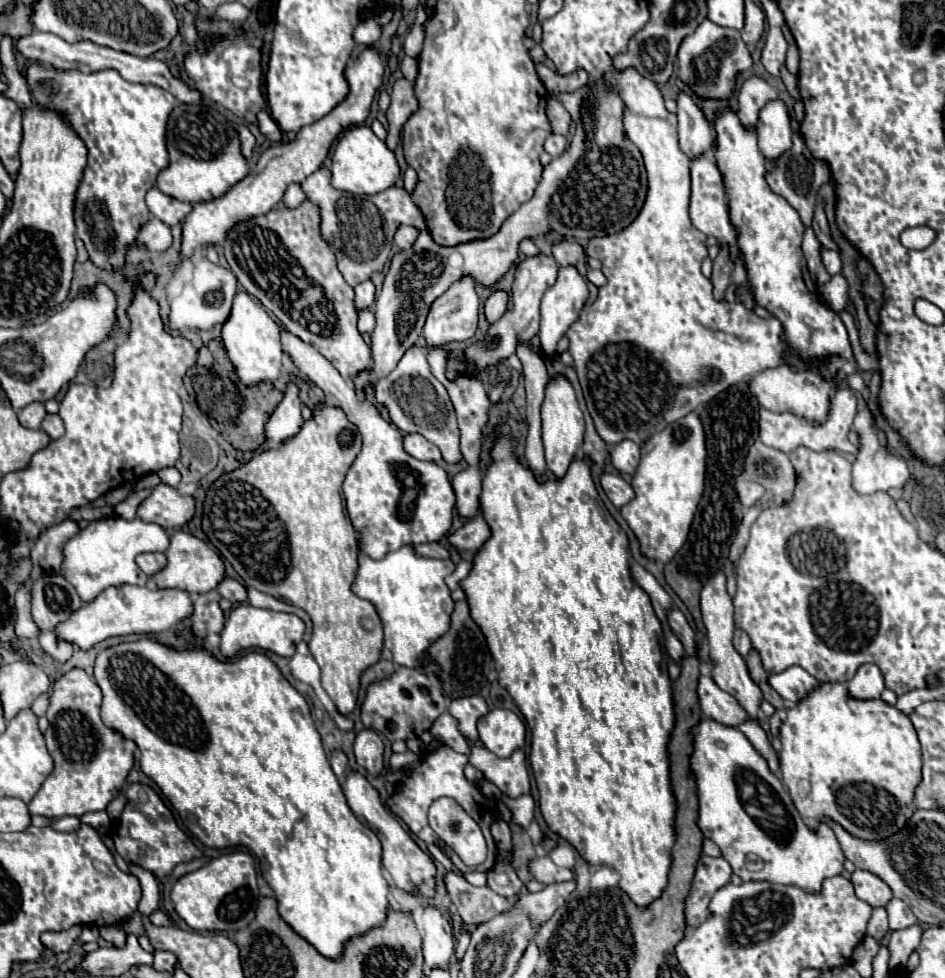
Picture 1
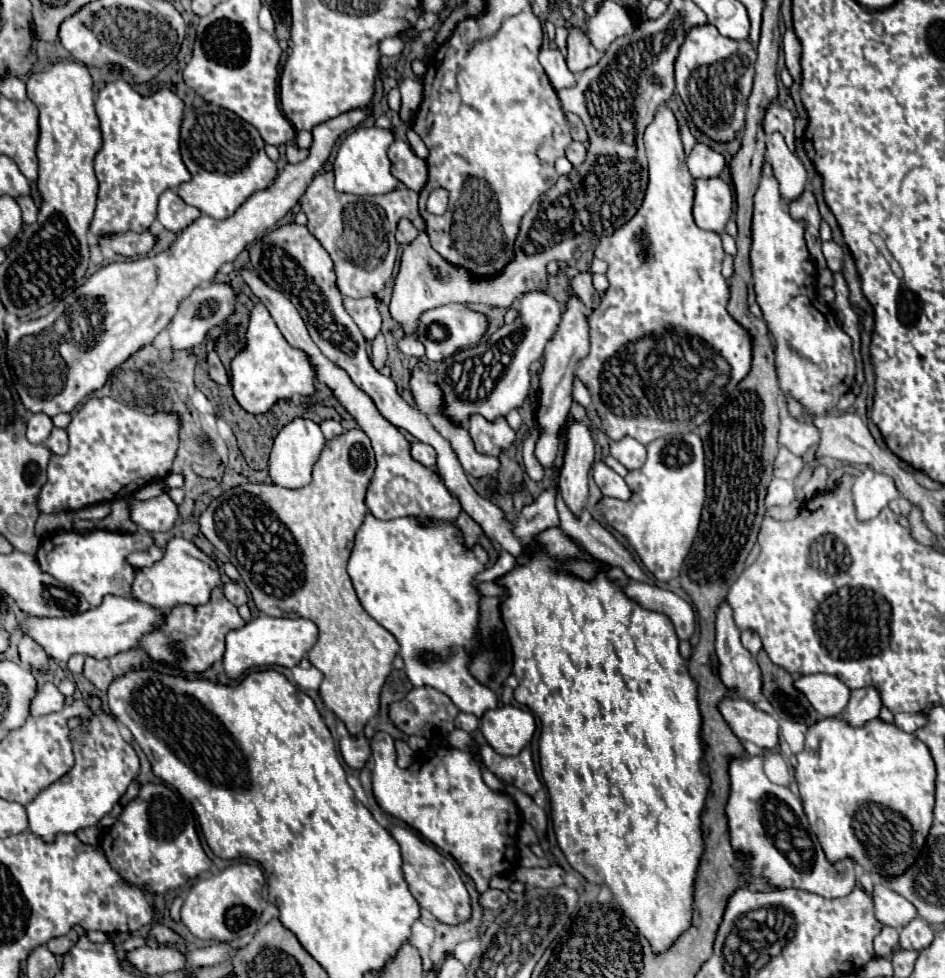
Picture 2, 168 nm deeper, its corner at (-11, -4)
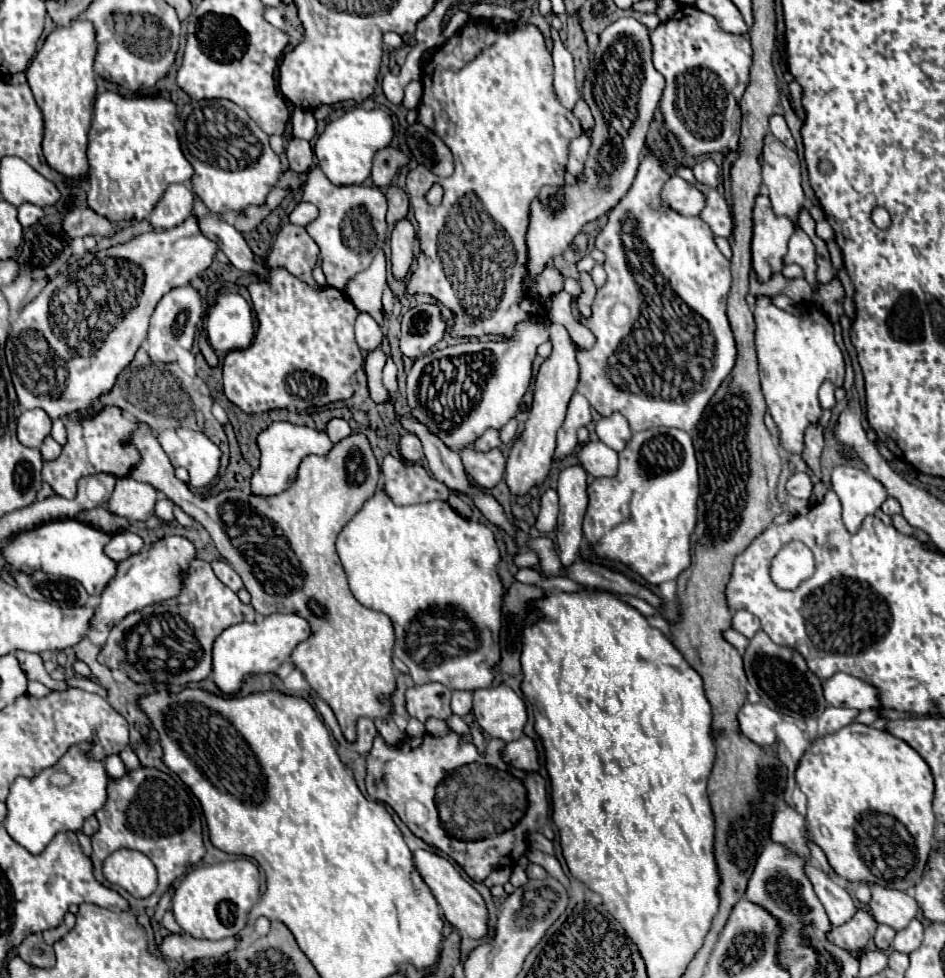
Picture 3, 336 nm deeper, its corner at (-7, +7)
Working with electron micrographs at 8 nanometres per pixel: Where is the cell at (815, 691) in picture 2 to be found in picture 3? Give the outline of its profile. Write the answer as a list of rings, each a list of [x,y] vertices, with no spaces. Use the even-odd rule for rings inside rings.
[[[837,673],[829,681],[825,681],[823,691],[827,703],[835,707],[853,707],[859,711],[881,707],[879,689],[847,673]]]

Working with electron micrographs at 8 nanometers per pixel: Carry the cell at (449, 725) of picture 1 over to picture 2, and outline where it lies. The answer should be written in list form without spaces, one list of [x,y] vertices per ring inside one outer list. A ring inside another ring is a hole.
[[[459,714],[457,716],[457,720],[455,720],[455,726],[457,728],[461,728],[461,730],[465,730],[465,732],[473,732],[473,730],[477,730],[479,728],[479,720],[473,716],[473,714]]]

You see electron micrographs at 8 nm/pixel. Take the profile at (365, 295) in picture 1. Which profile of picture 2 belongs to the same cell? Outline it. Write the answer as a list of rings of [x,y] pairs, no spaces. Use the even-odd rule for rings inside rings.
[[[375,296],[367,298],[345,298],[345,310],[353,316],[355,324],[361,328],[367,340],[373,340],[381,332],[381,314],[379,300]]]

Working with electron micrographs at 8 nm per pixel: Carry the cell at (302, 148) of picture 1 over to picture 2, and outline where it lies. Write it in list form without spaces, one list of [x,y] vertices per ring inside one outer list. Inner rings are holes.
[[[357,108],[315,126],[309,156],[299,164],[287,164],[279,170],[273,184],[251,194],[233,216],[215,220],[203,214],[177,236],[167,252],[99,268],[69,298],[57,302],[57,308],[45,318],[7,328],[7,360],[15,372],[15,388],[23,406],[33,414],[45,412],[47,416],[55,416],[59,412],[71,412],[87,394],[101,388],[115,366],[155,340],[175,316],[181,300],[195,286],[213,280],[221,264],[233,262],[245,246],[275,226],[301,200],[313,176],[327,162],[339,136],[359,126],[369,114],[369,108]],[[53,336],[59,340],[61,358],[53,358]]]

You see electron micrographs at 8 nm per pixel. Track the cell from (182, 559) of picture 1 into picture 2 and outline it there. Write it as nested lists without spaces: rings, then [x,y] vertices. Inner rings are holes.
[[[173,538],[167,548],[163,560],[149,568],[139,568],[135,572],[135,582],[131,588],[131,596],[159,610],[167,610],[175,604],[207,604],[211,592],[221,584],[221,570],[217,562],[201,552],[193,542],[185,538]]]

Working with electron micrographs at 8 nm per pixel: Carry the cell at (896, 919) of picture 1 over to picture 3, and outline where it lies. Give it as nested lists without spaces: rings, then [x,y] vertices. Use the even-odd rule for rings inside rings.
[[[913,919],[913,921],[909,923],[909,927],[897,931],[895,941],[893,941],[893,947],[895,947],[895,951],[899,951],[899,953],[911,955],[911,953],[921,945],[921,941],[923,941],[923,925],[921,925],[917,919]]]

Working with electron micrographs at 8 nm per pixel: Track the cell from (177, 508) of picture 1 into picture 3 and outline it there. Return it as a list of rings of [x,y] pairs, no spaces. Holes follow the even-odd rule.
[[[127,475],[117,479],[107,509],[113,515],[125,517],[129,521],[145,521],[153,517],[155,501],[157,501],[157,491],[151,485],[139,483]]]

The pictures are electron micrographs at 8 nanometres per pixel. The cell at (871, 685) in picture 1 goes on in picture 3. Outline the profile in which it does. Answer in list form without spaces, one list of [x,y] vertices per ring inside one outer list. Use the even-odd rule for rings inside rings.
[[[827,707],[821,713],[821,717],[817,719],[817,737],[837,733],[845,725],[853,723],[855,717],[857,717],[857,709],[835,709],[835,707]]]

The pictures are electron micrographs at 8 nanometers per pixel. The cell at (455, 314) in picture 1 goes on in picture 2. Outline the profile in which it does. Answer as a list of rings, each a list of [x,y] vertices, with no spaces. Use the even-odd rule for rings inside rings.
[[[447,304],[433,310],[427,310],[421,316],[421,332],[417,340],[425,344],[425,354],[429,360],[445,360],[453,356],[457,350],[467,348],[471,344],[479,344],[479,340],[485,336],[489,318],[483,312],[471,310],[467,306]],[[429,324],[441,324],[445,328],[445,338],[441,342],[435,342],[427,336]]]

